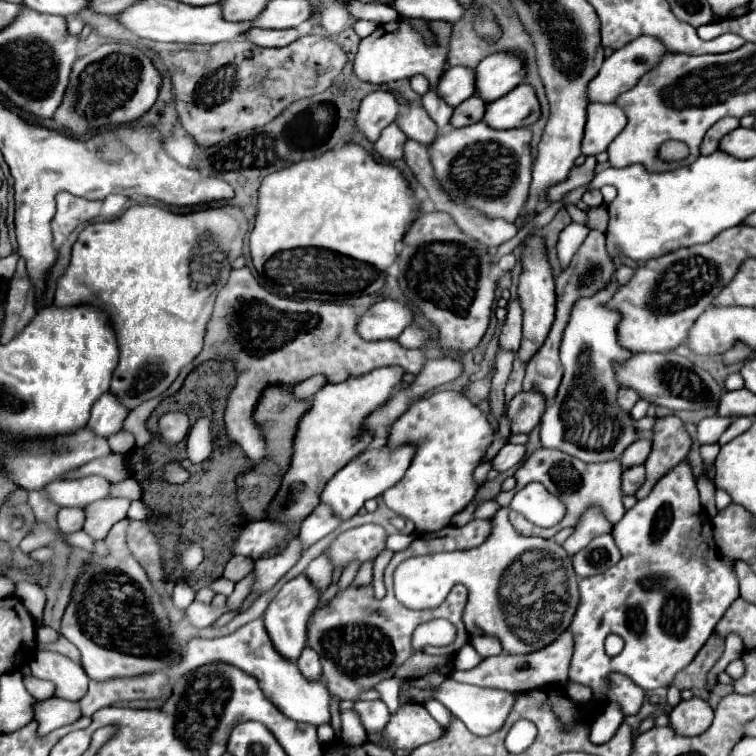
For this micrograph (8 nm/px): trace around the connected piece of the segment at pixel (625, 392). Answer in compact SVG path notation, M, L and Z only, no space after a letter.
M628 386L620 388L620 392L618 392L618 404L620 404L622 408L626 408L626 412L630 412L632 406L634 406L638 400L640 400L640 396L638 396L636 390L632 390L632 388L628 388Z

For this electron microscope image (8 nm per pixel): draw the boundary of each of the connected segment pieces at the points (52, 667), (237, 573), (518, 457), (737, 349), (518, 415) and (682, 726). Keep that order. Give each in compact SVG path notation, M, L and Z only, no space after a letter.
M38 650L30 670L36 678L44 678L56 684L56 696L64 700L80 700L86 694L88 678L80 664L72 662L68 656L50 650Z
M232 556L224 568L224 577L236 583L247 576L248 572L252 572L252 568L254 568L252 560L244 556Z
M508 442L508 444L496 454L496 458L494 458L492 462L494 462L494 468L496 468L498 472L506 472L508 468L520 464L520 462L524 460L524 456L526 456L526 446L524 446L524 444L510 444L510 442Z
M736 344L732 350L728 350L728 352L724 352L722 354L722 364L736 364L736 362L744 362L744 360L748 360L752 356L752 350L748 348L748 346L744 346L744 344Z
M520 392L508 404L508 418L512 422L512 434L530 432L540 424L546 410L546 398L540 392Z
M690 698L680 700L680 704L670 712L670 726L682 736L698 736L710 728L714 720L714 710L708 700Z

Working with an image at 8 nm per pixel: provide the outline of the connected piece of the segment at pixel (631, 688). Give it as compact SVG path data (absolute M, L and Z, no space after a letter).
M616 676L616 680L612 680L612 696L608 696L608 700L616 700L624 712L638 712L644 702L644 692L634 684L628 684L624 676Z

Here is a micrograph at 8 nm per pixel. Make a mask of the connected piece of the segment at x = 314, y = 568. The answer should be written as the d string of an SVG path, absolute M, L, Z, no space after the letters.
M320 554L318 558L314 558L312 562L310 562L310 566L306 568L306 576L318 586L318 588L326 588L330 582L332 582L332 560L328 560L328 556L324 556L324 554Z

